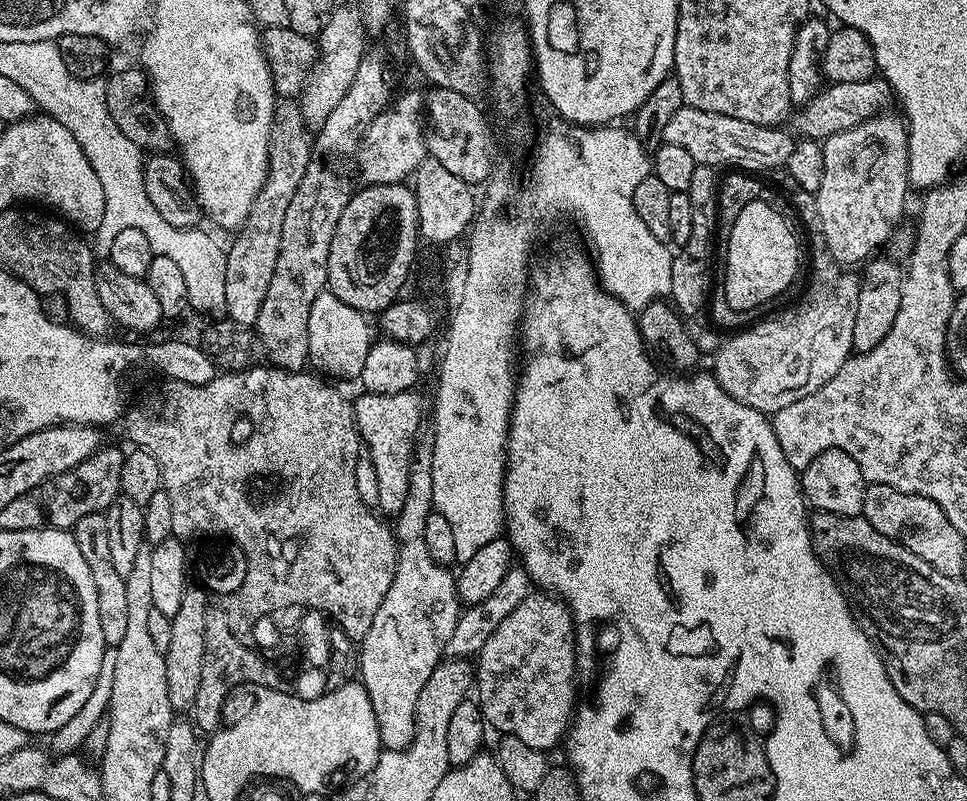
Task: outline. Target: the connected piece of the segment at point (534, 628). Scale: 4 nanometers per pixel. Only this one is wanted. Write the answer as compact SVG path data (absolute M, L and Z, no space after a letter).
M543 590L533 591L490 634L474 664L474 696L480 705L485 725L497 734L513 736L536 751L547 753L568 734L578 703L576 675L576 625L564 601Z

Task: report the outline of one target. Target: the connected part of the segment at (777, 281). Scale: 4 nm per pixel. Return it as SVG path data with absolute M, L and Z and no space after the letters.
M758 199L745 206L742 214L734 221L734 226L726 234L728 253L724 256L724 296L723 303L727 304L733 313L752 312L763 304L771 302L775 296L780 296L796 280L796 271L800 268L800 244L796 241L793 225L787 224L765 200Z

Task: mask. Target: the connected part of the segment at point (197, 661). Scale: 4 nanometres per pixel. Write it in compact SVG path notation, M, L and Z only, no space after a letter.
M190 586L182 594L178 614L172 617L170 626L170 650L163 652L166 662L166 694L170 694L173 713L184 714L198 698L198 686L202 682L202 654L206 654L206 614L210 610L209 593L199 586Z

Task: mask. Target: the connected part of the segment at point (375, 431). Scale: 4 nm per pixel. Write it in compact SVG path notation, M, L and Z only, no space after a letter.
M416 390L402 394L364 392L352 400L356 428L360 431L367 459L368 456L372 459L372 472L376 475L375 507L388 518L395 517L402 510L402 502L406 502L406 490L410 490L412 454L416 451L416 435L424 420L424 400L418 393Z

